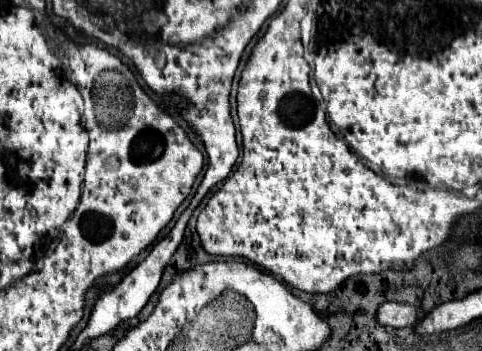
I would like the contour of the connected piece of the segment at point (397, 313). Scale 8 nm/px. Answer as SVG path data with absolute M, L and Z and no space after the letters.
M384 302L376 312L376 322L388 328L404 328L416 322L416 308L400 302Z

